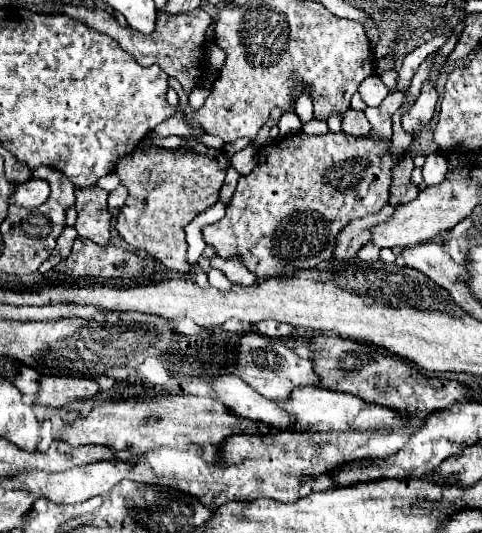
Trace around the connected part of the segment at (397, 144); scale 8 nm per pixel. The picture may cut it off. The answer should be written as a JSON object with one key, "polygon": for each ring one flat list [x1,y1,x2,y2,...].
{"polygon":[[404,103,395,114,391,117,392,120,392,129,393,134,391,137,391,152,393,154,397,154,397,152,405,152,409,146,411,146,411,142,413,142,413,134,411,132,405,132,405,130,401,126,401,118,407,110,410,109,412,104]]}

